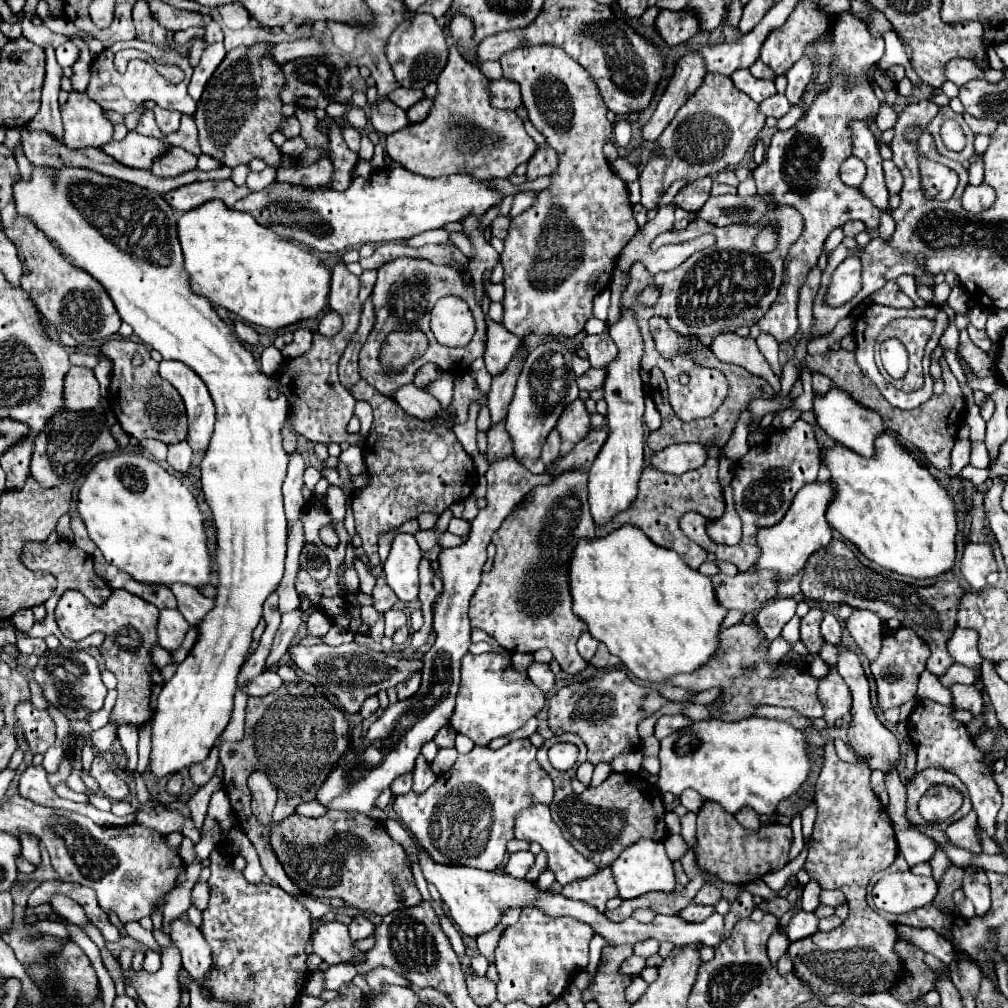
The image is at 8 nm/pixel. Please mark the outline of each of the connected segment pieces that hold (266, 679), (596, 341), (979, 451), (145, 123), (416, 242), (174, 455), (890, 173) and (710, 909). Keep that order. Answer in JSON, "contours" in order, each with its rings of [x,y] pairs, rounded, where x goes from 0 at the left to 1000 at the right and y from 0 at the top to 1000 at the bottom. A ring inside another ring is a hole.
{"contours":[[[[268,663],[268,665],[262,665],[262,667],[260,667],[256,673],[252,673],[250,677],[246,677],[246,679],[242,681],[242,687],[244,687],[246,690],[264,690],[264,688],[274,687],[280,679],[282,679],[282,675],[274,669],[272,663]]],[[[597,329],[593,333],[581,333],[577,337],[577,345],[581,348],[583,357],[589,365],[597,365],[597,363],[605,361],[613,350],[613,345],[607,339],[607,335],[603,333],[603,329]]],[[[964,438],[964,462],[968,464],[982,464],[982,452],[976,438]]],[[[147,109],[147,111],[139,117],[139,121],[137,121],[137,125],[135,125],[135,131],[137,131],[137,133],[141,133],[141,135],[163,137],[163,135],[161,135],[161,131],[159,131],[159,127],[155,125],[155,119],[153,119],[151,109]]],[[[425,228],[423,232],[411,234],[407,238],[403,238],[405,244],[421,244],[421,242],[448,242],[446,232],[442,228]]],[[[177,438],[177,440],[169,440],[167,442],[167,456],[165,456],[175,468],[185,470],[190,458],[190,444],[187,442],[187,438]]],[[[877,159],[877,175],[879,175],[879,185],[883,188],[883,192],[893,192],[895,188],[895,173],[889,167],[889,163],[885,159]]],[[[685,897],[681,899],[673,909],[677,909],[679,913],[685,913],[685,915],[694,915],[702,909],[708,907],[708,899],[694,899],[694,897]]]]}

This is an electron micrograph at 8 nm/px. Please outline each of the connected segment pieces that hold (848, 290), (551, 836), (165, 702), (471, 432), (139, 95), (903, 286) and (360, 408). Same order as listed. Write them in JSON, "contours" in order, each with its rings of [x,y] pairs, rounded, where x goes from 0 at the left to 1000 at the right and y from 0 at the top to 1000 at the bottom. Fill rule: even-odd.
{"contours":[[[[839,256],[825,272],[825,278],[821,282],[821,290],[817,292],[819,304],[835,304],[843,296],[847,296],[853,288],[853,273],[855,263],[851,256]],[[839,266],[839,268],[831,268]]],[[[528,798],[520,804],[516,804],[516,808],[512,810],[512,817],[510,817],[510,831],[512,833],[522,833],[522,835],[534,835],[538,839],[538,843],[544,847],[544,863],[550,865],[550,871],[554,877],[562,879],[567,873],[573,871],[583,871],[587,869],[593,861],[589,859],[589,855],[583,855],[575,845],[569,843],[569,839],[558,829],[556,821],[548,815],[546,804],[542,798]]],[[[34,165],[34,175],[30,181],[16,181],[14,183],[14,196],[16,196],[16,208],[18,212],[22,214],[28,214],[34,218],[34,222],[62,248],[63,254],[67,254],[73,264],[85,268],[87,272],[91,272],[103,286],[105,290],[109,292],[109,296],[113,298],[113,304],[119,312],[119,315],[129,321],[133,325],[133,331],[147,343],[151,343],[153,347],[157,347],[161,351],[163,357],[179,357],[183,359],[185,363],[188,363],[200,377],[202,381],[206,383],[208,387],[208,393],[212,397],[212,403],[214,403],[214,421],[212,421],[212,429],[210,429],[210,437],[208,437],[208,442],[200,454],[200,486],[204,490],[204,498],[208,500],[210,504],[210,510],[212,510],[212,522],[216,526],[216,540],[214,540],[214,560],[216,560],[216,571],[218,571],[218,581],[216,581],[216,593],[214,593],[214,601],[206,607],[206,611],[200,615],[200,619],[196,621],[196,637],[194,641],[190,643],[190,647],[187,649],[187,653],[177,659],[177,667],[173,669],[173,673],[169,677],[163,679],[159,690],[157,690],[157,702],[155,702],[155,708],[151,710],[151,746],[149,746],[149,768],[151,772],[159,774],[163,770],[169,770],[169,768],[175,768],[179,766],[181,762],[188,762],[190,758],[196,758],[196,756],[202,756],[214,736],[214,732],[222,726],[226,714],[228,714],[228,708],[230,708],[230,694],[232,694],[232,687],[234,687],[234,673],[236,673],[236,667],[238,667],[238,661],[242,659],[244,655],[244,649],[246,649],[246,643],[248,643],[248,637],[250,637],[250,625],[254,623],[258,611],[260,611],[260,599],[262,595],[270,589],[270,585],[276,583],[278,575],[280,575],[280,569],[282,569],[282,554],[284,554],[284,512],[282,512],[282,500],[280,500],[280,478],[284,474],[284,464],[286,464],[286,452],[280,444],[280,431],[278,431],[278,425],[286,413],[286,401],[284,401],[284,395],[278,393],[274,397],[268,397],[266,395],[266,387],[270,383],[274,383],[274,375],[272,373],[264,373],[256,367],[256,361],[250,353],[250,349],[246,345],[242,345],[234,333],[230,333],[228,325],[216,315],[216,312],[212,310],[210,302],[194,292],[192,288],[188,288],[188,280],[187,280],[187,272],[183,272],[183,256],[181,256],[181,246],[179,246],[179,240],[177,240],[177,228],[175,228],[175,212],[173,212],[173,206],[155,190],[149,190],[149,188],[143,188],[143,187],[137,187],[133,183],[121,183],[119,179],[115,177],[107,177],[107,175],[101,175],[101,173],[95,173],[91,169],[81,169],[81,167],[62,167],[62,169],[56,169],[56,167],[48,167],[48,165]],[[147,258],[169,258],[167,264],[157,264],[157,262],[151,262]]],[[[468,399],[466,403],[466,411],[464,411],[464,417],[460,421],[456,421],[454,425],[450,425],[450,431],[454,435],[454,438],[458,440],[458,444],[470,454],[474,452],[474,442],[472,442],[472,407],[476,407],[474,399]]],[[[129,40],[129,42],[115,42],[111,48],[107,48],[107,50],[103,50],[93,62],[91,62],[91,77],[89,77],[89,83],[87,83],[87,87],[85,87],[85,93],[93,99],[93,101],[97,101],[103,109],[113,109],[113,111],[119,111],[119,113],[129,113],[129,111],[133,111],[141,101],[145,101],[145,99],[151,99],[151,101],[155,101],[159,107],[163,107],[163,109],[175,109],[175,111],[179,111],[179,113],[183,113],[183,115],[192,115],[192,111],[194,111],[194,101],[188,97],[188,93],[187,93],[187,81],[188,81],[188,75],[190,75],[190,67],[188,67],[188,63],[187,63],[187,58],[179,58],[179,60],[185,60],[185,69],[183,69],[183,73],[185,73],[185,77],[179,81],[179,83],[169,83],[167,79],[163,79],[157,71],[155,71],[155,67],[151,67],[147,62],[141,62],[141,60],[135,60],[133,63],[129,63],[129,67],[123,71],[123,73],[119,73],[119,71],[115,71],[113,69],[113,63],[111,63],[111,60],[113,60],[113,54],[115,54],[115,48],[137,48],[137,50],[147,50],[147,48],[151,48],[153,44],[149,44],[149,42],[139,42],[139,40]]],[[[896,272],[890,276],[890,281],[893,288],[905,297],[909,305],[916,306],[922,303],[910,293],[908,276],[906,274]]],[[[355,399],[351,405],[351,413],[357,417],[357,431],[363,435],[369,421],[369,405],[365,399]]]]}

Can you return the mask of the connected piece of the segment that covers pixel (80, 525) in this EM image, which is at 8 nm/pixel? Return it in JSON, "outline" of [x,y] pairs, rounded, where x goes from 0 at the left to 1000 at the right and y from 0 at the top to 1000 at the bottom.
{"outline":[[[77,510],[71,512],[71,528],[73,528],[73,540],[79,542],[83,548],[91,550],[95,546],[95,540],[87,534],[85,522],[83,522],[83,518],[81,518],[81,514]]]}

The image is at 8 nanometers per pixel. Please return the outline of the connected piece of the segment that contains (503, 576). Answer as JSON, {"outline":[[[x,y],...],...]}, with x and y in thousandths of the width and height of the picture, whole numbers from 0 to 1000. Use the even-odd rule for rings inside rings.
{"outline":[[[567,464],[550,472],[546,480],[532,482],[526,490],[520,492],[514,504],[502,514],[496,526],[488,532],[488,538],[492,542],[490,562],[484,569],[478,569],[476,581],[472,583],[472,589],[468,591],[466,597],[466,617],[470,623],[480,625],[504,647],[528,649],[536,643],[544,643],[552,651],[552,657],[556,659],[558,667],[563,669],[573,669],[583,661],[583,657],[579,657],[571,645],[571,635],[581,621],[579,617],[575,617],[575,613],[571,613],[571,609],[567,609],[567,591],[563,585],[563,554],[567,554],[571,538],[575,534],[591,532],[589,520],[575,520],[575,512],[581,514],[585,512],[583,466]],[[522,575],[524,575],[524,601],[516,597],[516,591],[522,585]]]}

